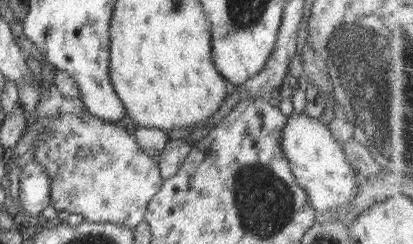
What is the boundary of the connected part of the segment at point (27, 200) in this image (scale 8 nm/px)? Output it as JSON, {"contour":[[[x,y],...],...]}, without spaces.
{"contour":[[[31,161],[21,169],[19,200],[31,217],[40,218],[50,204],[51,182],[46,169]]]}

